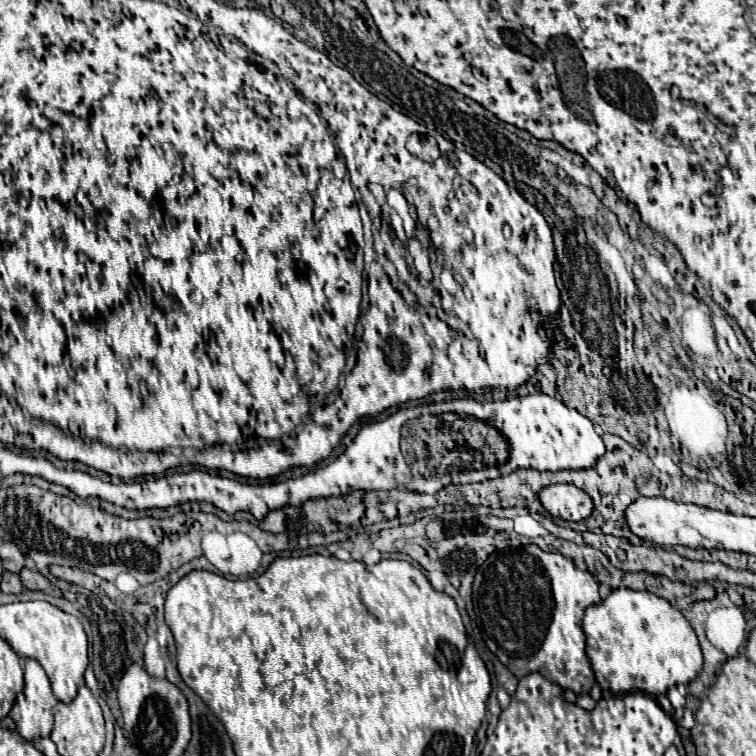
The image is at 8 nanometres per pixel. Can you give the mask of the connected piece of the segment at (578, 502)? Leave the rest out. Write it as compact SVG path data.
M575 484L547 486L547 490L539 492L539 500L553 516L559 516L563 520L581 522L593 514L591 496Z

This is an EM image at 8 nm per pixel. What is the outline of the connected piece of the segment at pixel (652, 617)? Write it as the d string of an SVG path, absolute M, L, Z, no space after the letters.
M613 590L601 604L587 608L583 618L583 632L587 636L587 658L595 672L595 680L603 690L611 690L613 694L627 694L639 690L649 696L659 696L665 694L671 686L689 684L703 668L701 648L691 624L665 598L659 598L647 590Z

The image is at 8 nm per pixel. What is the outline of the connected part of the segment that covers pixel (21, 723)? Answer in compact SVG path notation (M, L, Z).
M25 660L23 691L17 696L9 712L15 730L25 740L35 740L53 728L53 708L57 698L51 692L51 682L37 660Z

